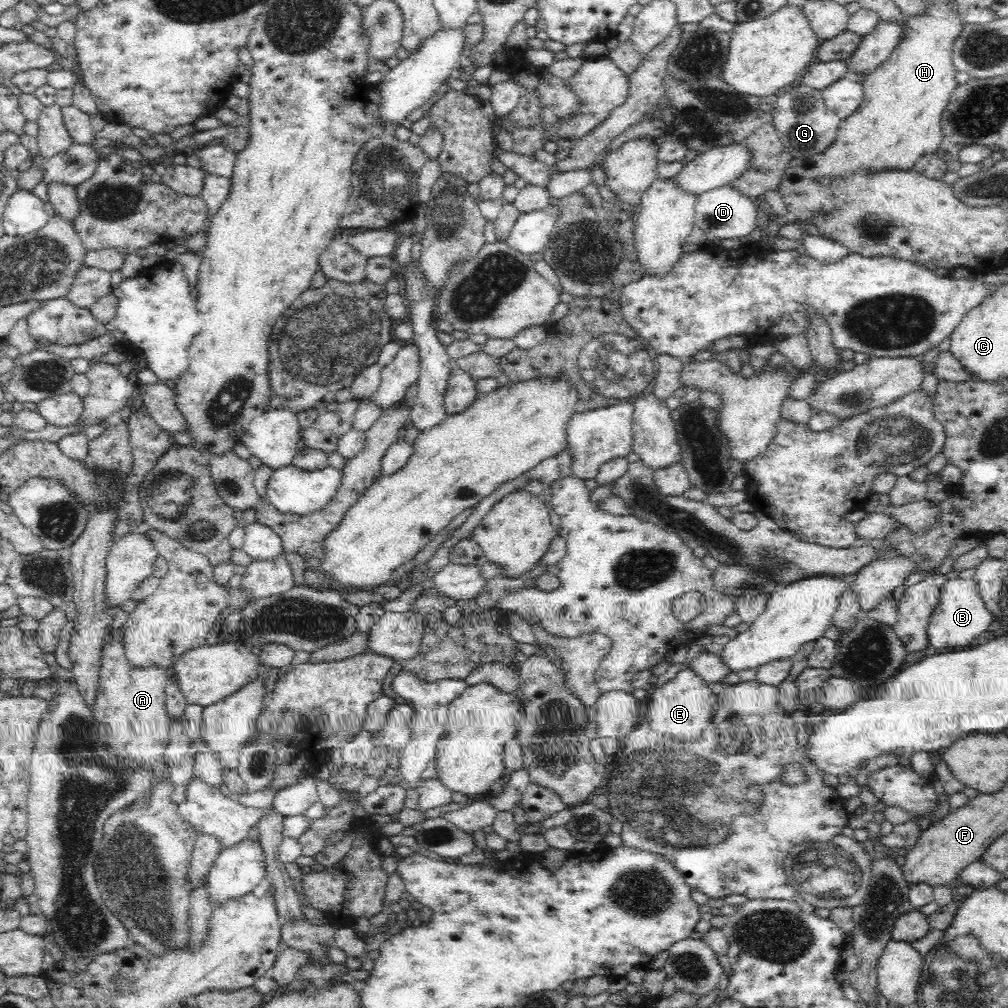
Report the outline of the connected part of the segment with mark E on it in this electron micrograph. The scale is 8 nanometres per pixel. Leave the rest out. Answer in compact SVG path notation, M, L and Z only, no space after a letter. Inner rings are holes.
M688 666L662 687L650 689L649 701L644 709L650 717L651 728L656 732L680 740L697 741L713 716L711 697L711 686Z

